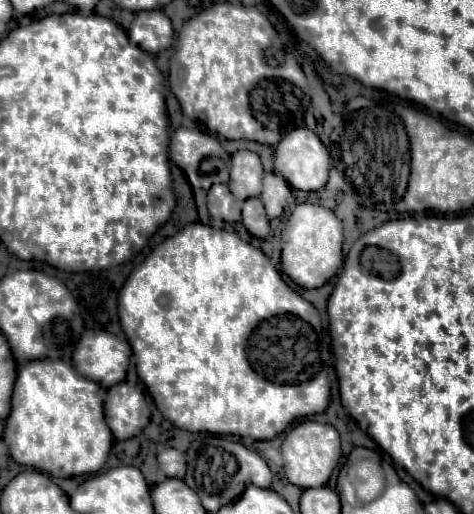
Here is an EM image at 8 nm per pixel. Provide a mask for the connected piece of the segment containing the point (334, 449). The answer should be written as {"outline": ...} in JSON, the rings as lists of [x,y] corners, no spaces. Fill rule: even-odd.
{"outline":[[[304,421],[296,425],[282,443],[282,457],[284,457],[284,473],[286,479],[302,489],[308,487],[322,487],[328,483],[334,467],[340,459],[340,435],[332,425]]]}

